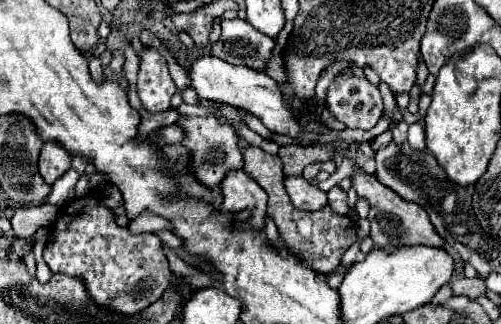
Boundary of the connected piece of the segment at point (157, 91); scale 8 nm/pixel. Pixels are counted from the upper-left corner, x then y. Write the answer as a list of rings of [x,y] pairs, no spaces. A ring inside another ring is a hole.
[[[144,47],[140,55],[136,89],[146,111],[158,113],[170,109],[170,99],[176,93],[176,85],[168,73],[166,59],[154,47]]]

